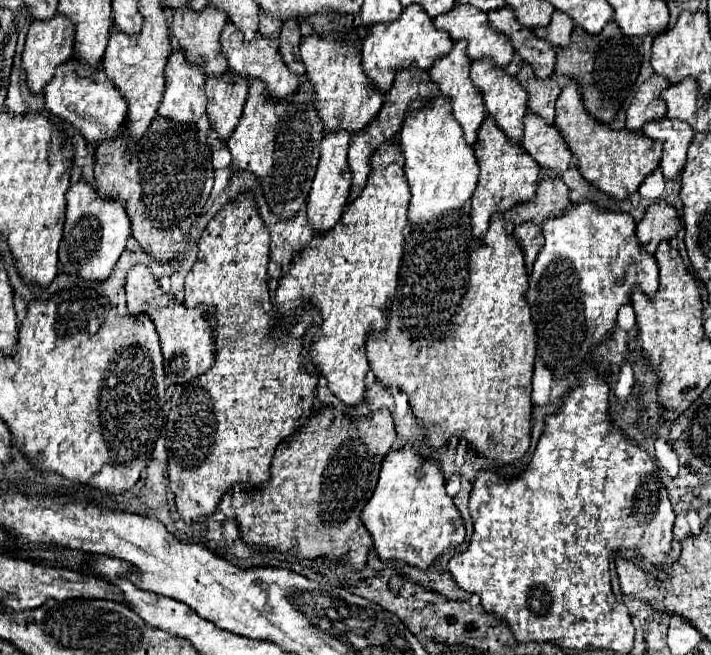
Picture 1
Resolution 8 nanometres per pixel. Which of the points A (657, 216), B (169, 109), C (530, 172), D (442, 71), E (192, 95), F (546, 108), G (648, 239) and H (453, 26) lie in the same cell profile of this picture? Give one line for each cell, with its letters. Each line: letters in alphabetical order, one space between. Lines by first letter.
A G
B E
C
D
F
H

